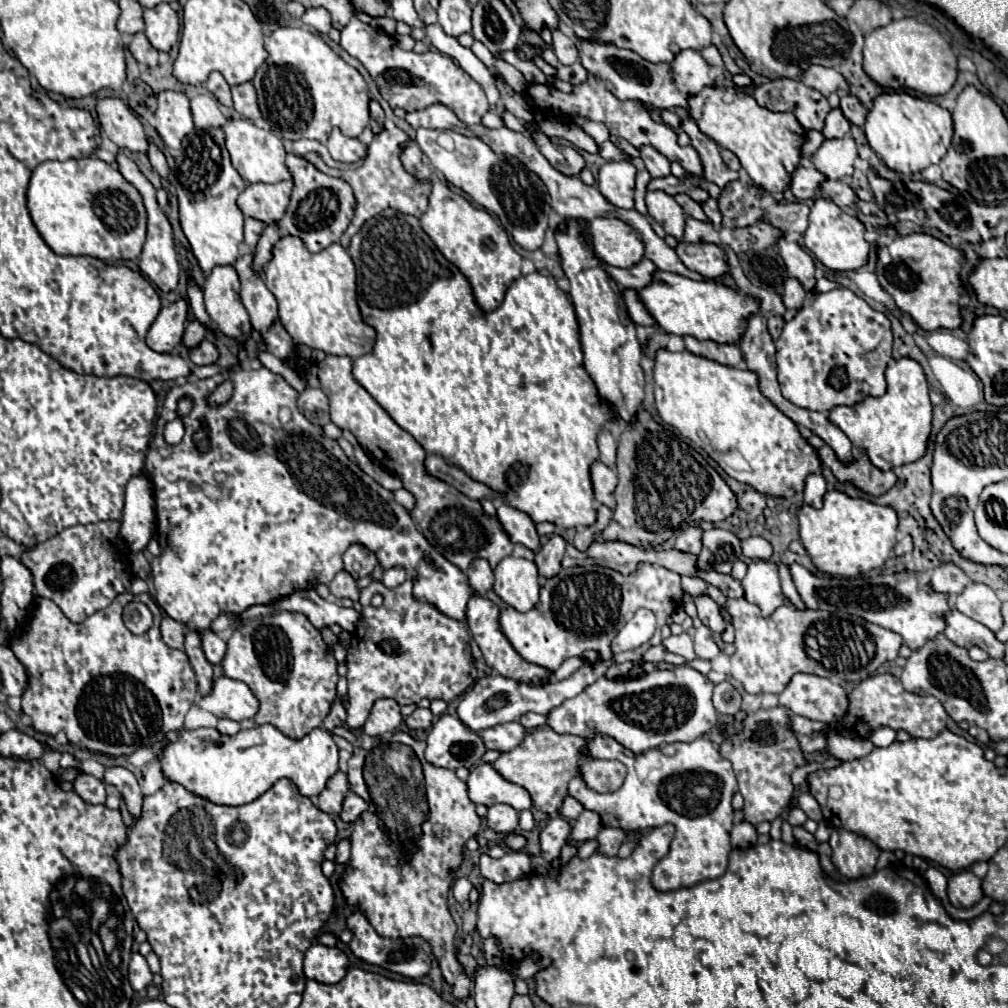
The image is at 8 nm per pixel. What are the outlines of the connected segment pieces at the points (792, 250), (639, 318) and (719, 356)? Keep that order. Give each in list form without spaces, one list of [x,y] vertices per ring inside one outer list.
[[[780,237],[776,241],[776,247],[778,247],[778,255],[786,263],[788,273],[804,285],[808,297],[814,297],[810,293],[812,287],[814,287],[814,281],[816,281],[814,279],[814,261],[812,261],[812,257],[796,241],[786,241],[786,237]]]
[[[622,287],[622,295],[624,295],[624,301],[626,301],[626,307],[628,307],[628,313],[630,313],[630,319],[638,325],[656,325],[652,315],[648,315],[648,311],[644,311],[644,303],[640,303],[640,299],[636,299],[636,291],[634,289],[626,289]]]
[[[690,335],[684,337],[684,343],[686,343],[686,349],[694,355],[702,355],[702,357],[708,357],[708,359],[714,359],[722,365],[728,365],[728,367],[738,367],[740,361],[744,359],[742,357],[742,351],[734,345],[722,345],[722,343],[712,343],[712,341],[700,341],[700,339],[694,339]]]

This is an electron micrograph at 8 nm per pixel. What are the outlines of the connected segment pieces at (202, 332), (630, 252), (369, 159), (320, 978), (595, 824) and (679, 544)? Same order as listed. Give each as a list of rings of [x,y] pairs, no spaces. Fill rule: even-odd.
[[[198,319],[190,321],[190,323],[186,325],[184,339],[182,339],[182,345],[184,345],[184,349],[186,349],[186,351],[190,351],[190,349],[198,347],[198,345],[200,345],[200,343],[206,339],[206,333],[208,333],[206,325],[202,325]]]
[[[594,219],[588,223],[588,233],[592,237],[594,255],[608,265],[630,269],[640,263],[640,259],[644,259],[644,241],[636,235],[636,231],[632,231],[632,227],[628,227],[620,219]]]
[[[394,127],[394,129],[384,129],[380,135],[374,137],[374,141],[370,143],[368,147],[368,155],[364,159],[364,163],[356,169],[332,169],[328,167],[322,157],[318,153],[306,153],[304,159],[308,159],[310,163],[314,163],[322,173],[328,173],[328,175],[334,175],[334,177],[340,177],[344,179],[346,183],[350,183],[350,187],[354,189],[354,197],[356,197],[356,213],[348,225],[348,229],[344,231],[342,235],[342,245],[348,247],[348,241],[350,237],[364,225],[366,219],[378,215],[382,209],[386,207],[392,207],[392,209],[398,209],[398,211],[404,211],[408,215],[414,215],[414,217],[420,217],[426,207],[428,207],[428,197],[432,193],[432,185],[430,183],[424,183],[424,181],[418,181],[414,175],[410,175],[402,161],[400,161],[400,151],[404,147],[404,143],[408,141],[408,135]]]
[[[314,943],[304,955],[304,975],[318,983],[340,983],[350,963],[344,951]]]
[[[584,809],[584,811],[580,813],[580,817],[576,819],[576,823],[572,825],[570,839],[584,843],[584,841],[588,841],[588,839],[596,839],[596,835],[600,833],[600,829],[602,829],[600,815],[596,815],[594,811]]]
[[[686,527],[678,539],[676,539],[676,549],[688,551],[688,553],[700,553],[702,547],[702,529],[700,527]]]

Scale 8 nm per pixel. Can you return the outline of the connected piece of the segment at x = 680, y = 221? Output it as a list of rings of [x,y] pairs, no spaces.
[[[648,191],[646,193],[646,207],[648,207],[648,213],[664,227],[664,231],[668,235],[682,239],[686,213],[676,203],[676,199],[672,195],[664,195],[664,191]]]

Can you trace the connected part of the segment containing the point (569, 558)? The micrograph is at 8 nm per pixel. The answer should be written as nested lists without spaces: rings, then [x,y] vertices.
[[[594,541],[588,551],[578,551],[574,545],[566,545],[562,567],[602,565],[628,575],[636,571],[640,561],[648,561],[648,551],[640,547],[632,547],[620,541]]]

